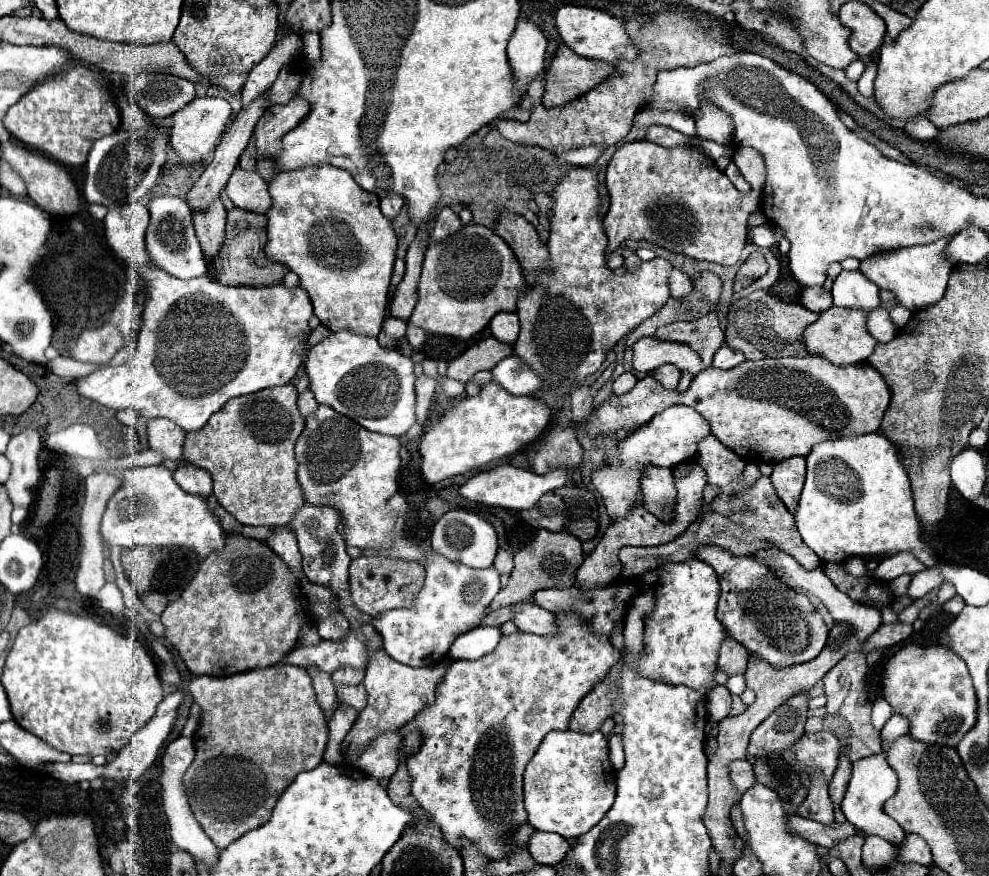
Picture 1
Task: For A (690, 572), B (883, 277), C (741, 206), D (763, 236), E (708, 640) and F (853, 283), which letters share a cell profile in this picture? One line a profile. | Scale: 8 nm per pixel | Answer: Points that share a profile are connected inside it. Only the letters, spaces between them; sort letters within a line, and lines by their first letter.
A E
B
C
D
F

